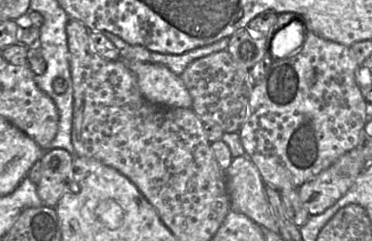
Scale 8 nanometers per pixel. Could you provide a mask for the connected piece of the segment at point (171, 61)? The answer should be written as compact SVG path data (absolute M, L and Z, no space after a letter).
M225 37L210 45L199 47L183 54L162 54L151 52L148 62L163 64L173 73L180 76L191 62L211 53L226 50L228 43L229 37Z

